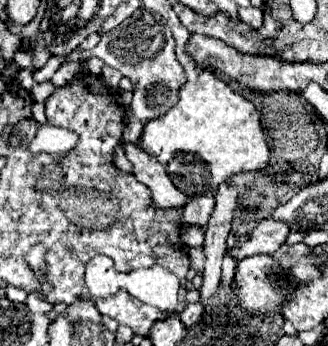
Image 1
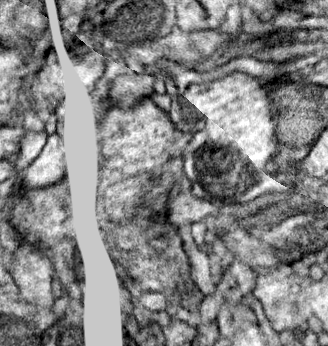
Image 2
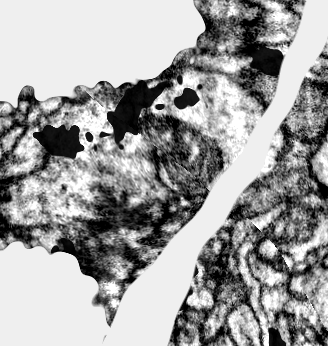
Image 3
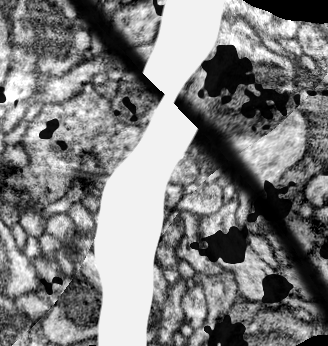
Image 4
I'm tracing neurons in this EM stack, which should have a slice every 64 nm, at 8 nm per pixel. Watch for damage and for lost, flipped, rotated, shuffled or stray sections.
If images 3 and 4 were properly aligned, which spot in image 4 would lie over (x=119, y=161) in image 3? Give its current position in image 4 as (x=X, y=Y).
(x=96, y=150)

